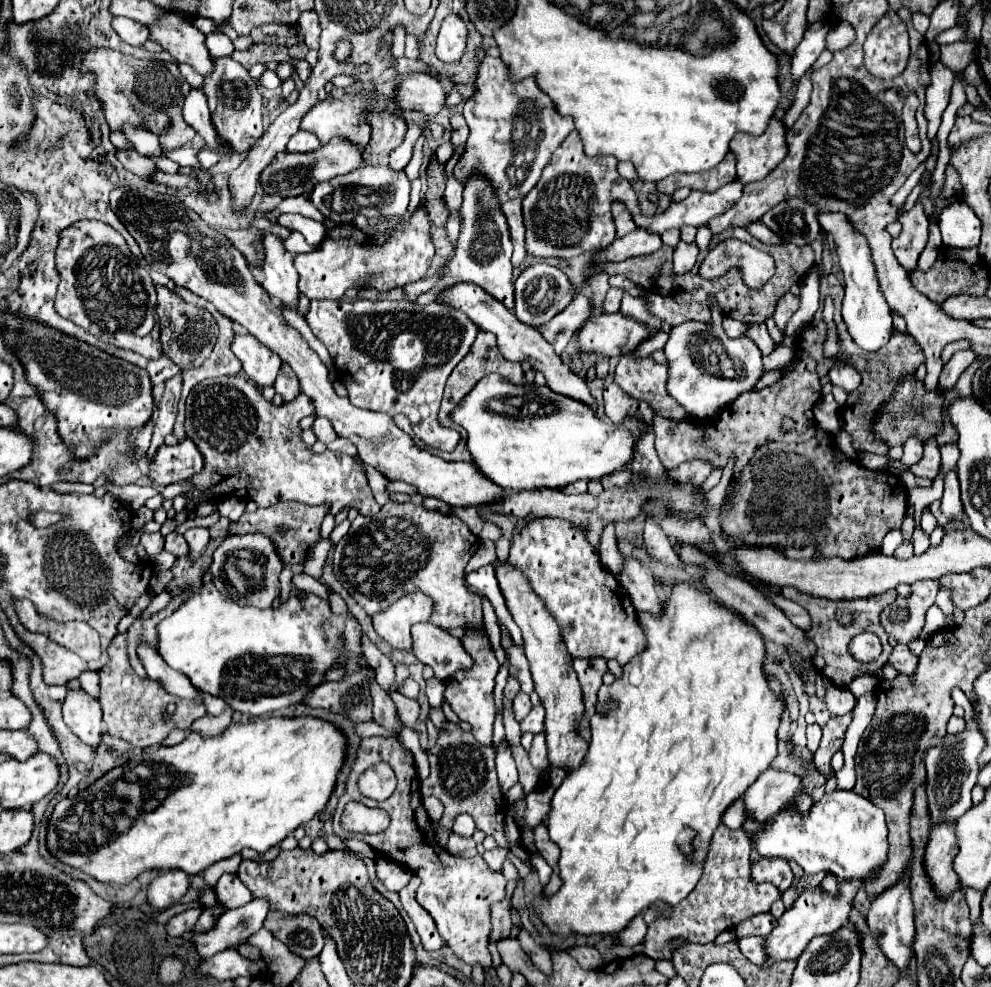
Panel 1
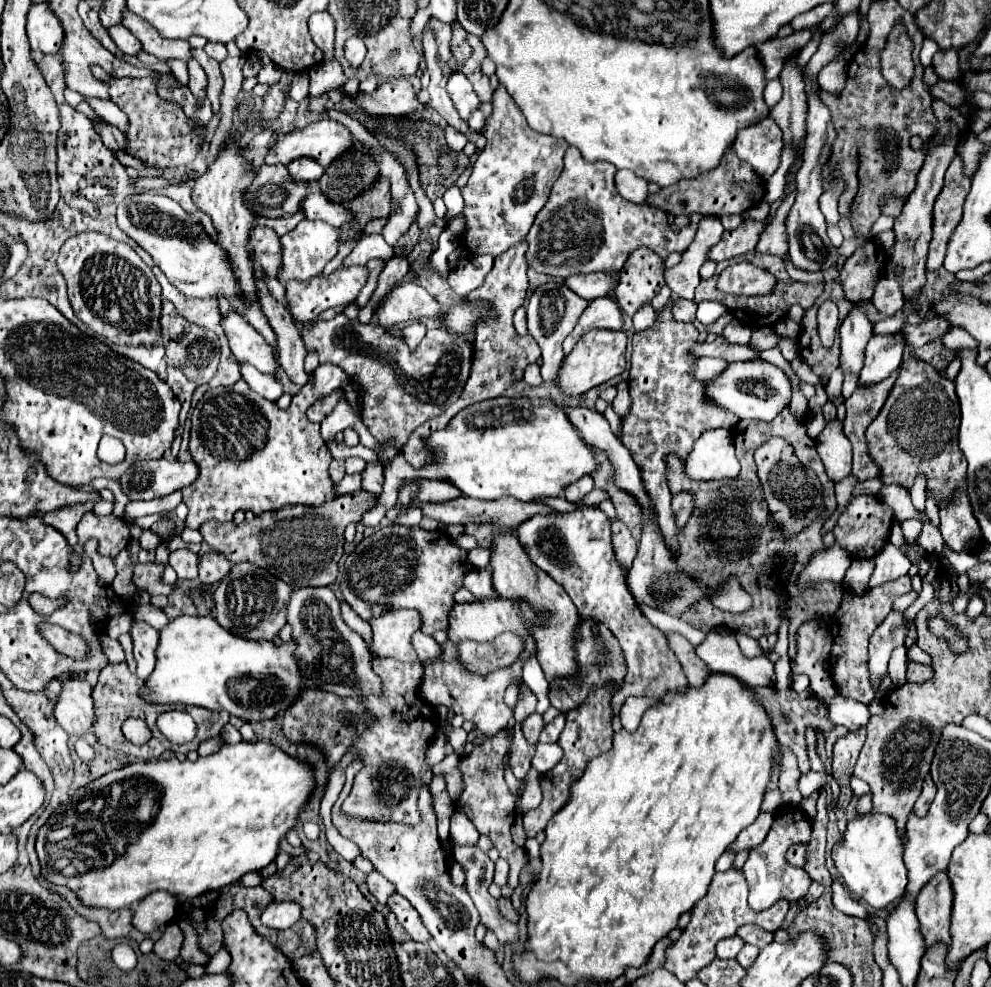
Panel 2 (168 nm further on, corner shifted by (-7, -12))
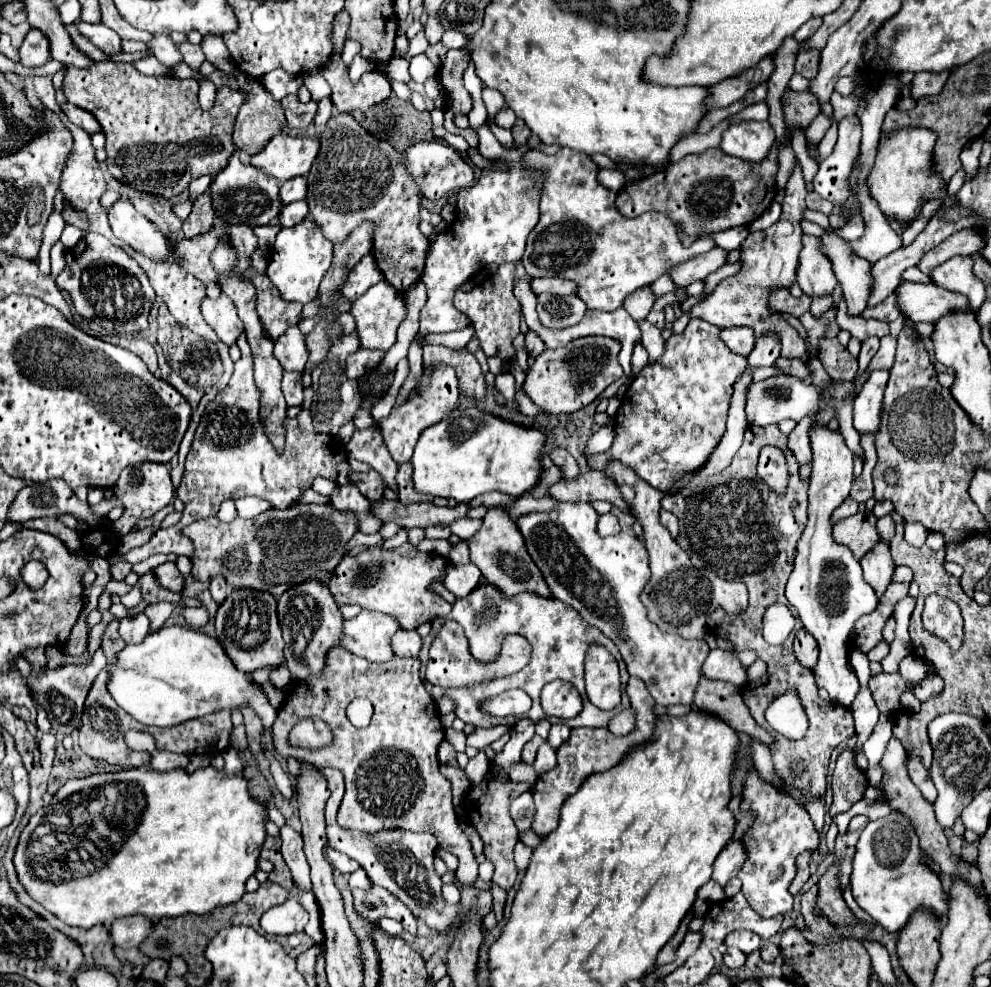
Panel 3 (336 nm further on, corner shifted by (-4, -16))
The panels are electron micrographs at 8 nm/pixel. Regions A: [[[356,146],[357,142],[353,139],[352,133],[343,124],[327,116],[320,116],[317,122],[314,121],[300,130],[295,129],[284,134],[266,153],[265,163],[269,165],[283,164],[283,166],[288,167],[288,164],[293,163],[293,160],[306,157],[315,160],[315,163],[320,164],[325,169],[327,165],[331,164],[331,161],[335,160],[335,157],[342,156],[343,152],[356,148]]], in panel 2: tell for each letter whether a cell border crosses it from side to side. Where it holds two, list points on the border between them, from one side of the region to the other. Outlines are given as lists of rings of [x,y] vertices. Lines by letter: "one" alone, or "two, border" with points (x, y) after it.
A: one

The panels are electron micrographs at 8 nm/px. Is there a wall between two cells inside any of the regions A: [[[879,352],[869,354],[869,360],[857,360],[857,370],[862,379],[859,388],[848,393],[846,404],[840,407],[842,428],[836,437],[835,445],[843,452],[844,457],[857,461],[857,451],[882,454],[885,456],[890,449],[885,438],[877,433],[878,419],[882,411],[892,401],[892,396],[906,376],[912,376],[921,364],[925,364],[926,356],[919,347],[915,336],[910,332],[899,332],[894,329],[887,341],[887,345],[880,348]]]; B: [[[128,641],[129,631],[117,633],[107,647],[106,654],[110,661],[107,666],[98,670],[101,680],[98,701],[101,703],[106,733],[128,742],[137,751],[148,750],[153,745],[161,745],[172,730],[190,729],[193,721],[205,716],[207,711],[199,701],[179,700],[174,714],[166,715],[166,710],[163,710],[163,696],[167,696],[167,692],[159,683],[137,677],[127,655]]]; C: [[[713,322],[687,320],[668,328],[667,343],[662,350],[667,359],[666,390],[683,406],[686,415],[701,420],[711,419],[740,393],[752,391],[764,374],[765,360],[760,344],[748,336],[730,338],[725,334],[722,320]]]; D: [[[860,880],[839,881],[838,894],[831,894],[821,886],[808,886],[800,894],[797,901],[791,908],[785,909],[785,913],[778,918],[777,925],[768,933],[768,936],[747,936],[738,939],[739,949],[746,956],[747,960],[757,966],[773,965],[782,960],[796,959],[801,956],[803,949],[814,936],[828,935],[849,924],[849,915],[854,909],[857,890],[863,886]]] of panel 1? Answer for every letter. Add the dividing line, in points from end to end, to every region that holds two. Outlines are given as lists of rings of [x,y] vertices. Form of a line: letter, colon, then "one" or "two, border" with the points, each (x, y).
A: two, border (843, 424), (845, 431), (851, 437), (851, 444), (856, 451)
B: one
C: one
D: two, border (765, 937), (764, 947), (767, 960), (763, 965)

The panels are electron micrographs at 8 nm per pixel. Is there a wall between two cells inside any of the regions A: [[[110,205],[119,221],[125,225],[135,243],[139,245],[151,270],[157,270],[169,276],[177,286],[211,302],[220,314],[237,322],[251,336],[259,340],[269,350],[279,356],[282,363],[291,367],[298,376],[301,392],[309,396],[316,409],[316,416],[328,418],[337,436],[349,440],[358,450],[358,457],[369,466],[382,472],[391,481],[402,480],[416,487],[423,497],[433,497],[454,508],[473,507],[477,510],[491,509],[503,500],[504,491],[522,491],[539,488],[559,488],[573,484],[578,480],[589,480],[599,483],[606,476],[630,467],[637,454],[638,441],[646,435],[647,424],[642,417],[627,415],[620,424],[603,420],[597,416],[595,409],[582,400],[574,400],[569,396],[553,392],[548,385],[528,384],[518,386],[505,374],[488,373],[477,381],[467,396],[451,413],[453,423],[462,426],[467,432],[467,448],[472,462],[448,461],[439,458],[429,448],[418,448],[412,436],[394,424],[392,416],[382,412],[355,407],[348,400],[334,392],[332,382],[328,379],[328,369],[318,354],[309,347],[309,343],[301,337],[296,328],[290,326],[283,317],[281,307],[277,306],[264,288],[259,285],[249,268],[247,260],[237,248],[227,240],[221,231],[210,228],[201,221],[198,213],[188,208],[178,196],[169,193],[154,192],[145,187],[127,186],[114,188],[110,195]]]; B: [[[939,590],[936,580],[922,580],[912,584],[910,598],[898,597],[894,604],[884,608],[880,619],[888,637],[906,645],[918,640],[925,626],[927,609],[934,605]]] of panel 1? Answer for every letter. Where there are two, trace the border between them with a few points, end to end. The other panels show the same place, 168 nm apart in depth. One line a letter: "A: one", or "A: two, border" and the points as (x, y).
A: two, border (471, 462), (484, 475), (504, 490)
B: one

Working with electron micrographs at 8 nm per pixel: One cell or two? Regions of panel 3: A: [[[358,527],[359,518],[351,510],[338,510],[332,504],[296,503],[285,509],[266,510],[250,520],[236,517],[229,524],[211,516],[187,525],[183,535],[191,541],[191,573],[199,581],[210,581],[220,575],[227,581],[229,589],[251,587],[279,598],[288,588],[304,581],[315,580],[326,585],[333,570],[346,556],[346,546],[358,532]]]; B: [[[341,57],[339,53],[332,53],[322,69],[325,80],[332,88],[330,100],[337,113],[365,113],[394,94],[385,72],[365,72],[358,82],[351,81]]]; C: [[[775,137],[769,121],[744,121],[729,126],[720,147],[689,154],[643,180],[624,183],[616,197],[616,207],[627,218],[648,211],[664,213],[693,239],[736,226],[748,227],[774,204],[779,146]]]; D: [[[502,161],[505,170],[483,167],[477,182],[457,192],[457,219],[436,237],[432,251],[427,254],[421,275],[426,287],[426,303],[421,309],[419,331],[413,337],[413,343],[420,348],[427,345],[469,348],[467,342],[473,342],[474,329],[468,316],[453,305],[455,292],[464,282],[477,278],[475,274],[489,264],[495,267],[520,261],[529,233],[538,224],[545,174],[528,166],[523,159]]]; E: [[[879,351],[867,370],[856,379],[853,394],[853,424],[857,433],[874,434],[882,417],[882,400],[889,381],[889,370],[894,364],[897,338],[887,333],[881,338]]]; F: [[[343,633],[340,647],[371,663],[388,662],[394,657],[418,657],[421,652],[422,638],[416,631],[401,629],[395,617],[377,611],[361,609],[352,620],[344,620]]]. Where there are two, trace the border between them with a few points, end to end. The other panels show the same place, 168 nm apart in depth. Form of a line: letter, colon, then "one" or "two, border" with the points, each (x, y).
A: one
B: one
C: two, border (776, 141), (768, 154), (757, 162), (746, 161), (727, 154), (719, 147)
D: two, border (469, 325), (462, 329), (451, 331), (418, 333)
E: two, border (888, 370), (885, 368), (872, 370), (857, 391)
F: two, border (402, 629), (390, 639), (390, 646), (395, 656)

